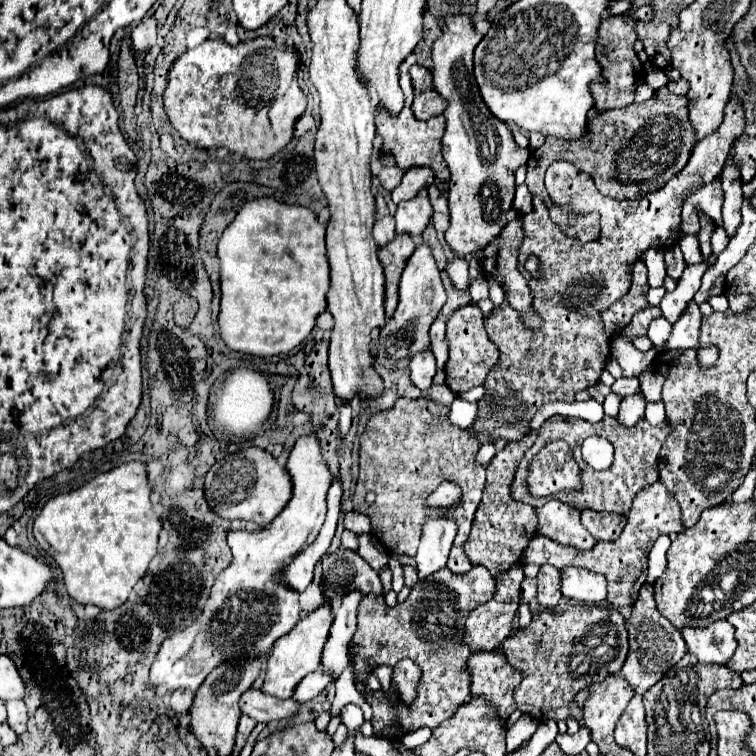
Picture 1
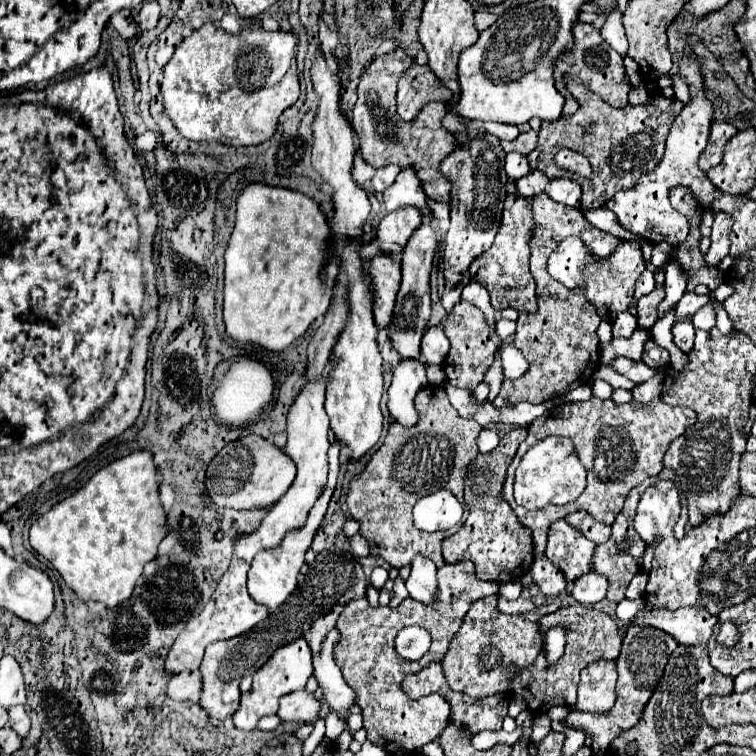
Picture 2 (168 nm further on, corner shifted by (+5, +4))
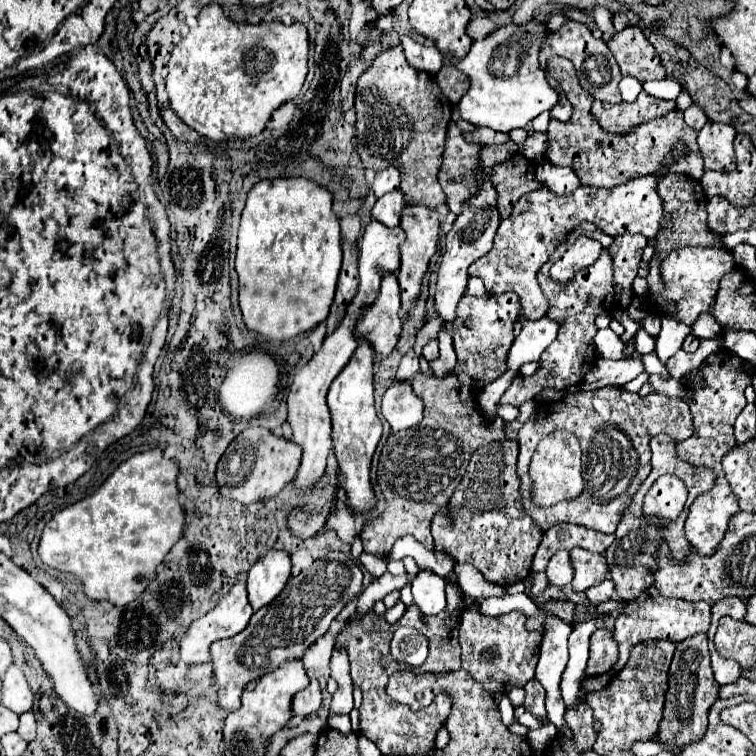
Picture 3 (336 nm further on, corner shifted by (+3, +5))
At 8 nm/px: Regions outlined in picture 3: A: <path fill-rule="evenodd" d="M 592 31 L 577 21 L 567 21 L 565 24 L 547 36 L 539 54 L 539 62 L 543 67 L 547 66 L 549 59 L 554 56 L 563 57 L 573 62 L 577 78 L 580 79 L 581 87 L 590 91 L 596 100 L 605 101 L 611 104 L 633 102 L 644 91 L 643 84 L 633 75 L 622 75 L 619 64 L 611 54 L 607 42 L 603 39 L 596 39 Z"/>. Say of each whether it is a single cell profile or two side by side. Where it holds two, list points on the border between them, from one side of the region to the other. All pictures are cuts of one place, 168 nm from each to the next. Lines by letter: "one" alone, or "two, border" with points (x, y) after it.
A: two, border (622, 75), (617, 85), (624, 99)

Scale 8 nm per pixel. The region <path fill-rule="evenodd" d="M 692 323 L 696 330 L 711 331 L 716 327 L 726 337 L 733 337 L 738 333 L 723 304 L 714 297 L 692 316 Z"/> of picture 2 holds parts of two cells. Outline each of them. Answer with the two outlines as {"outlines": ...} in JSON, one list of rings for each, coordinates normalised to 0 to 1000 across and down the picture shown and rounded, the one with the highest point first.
{"outlines":[[[[939,394],[939,401],[943,401],[943,406],[946,407],[947,414],[947,434],[951,435],[951,439],[960,446],[970,446],[974,443],[976,438],[974,437],[971,429],[967,422],[964,422],[964,417],[954,399],[950,399],[947,394]]],[[[935,401],[927,406],[918,418],[915,418],[915,427],[921,437],[940,438],[947,433],[947,414],[943,401]]]]}

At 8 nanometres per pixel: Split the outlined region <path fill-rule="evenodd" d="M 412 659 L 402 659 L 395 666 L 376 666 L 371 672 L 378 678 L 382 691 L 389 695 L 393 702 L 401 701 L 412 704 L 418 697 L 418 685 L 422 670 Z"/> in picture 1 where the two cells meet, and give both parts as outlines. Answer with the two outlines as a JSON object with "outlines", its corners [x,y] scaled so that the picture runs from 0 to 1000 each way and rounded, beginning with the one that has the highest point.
{"outlines":[[[[532,872],[520,881],[517,897],[519,913],[528,921],[528,927],[536,933],[545,931],[553,922],[553,906],[558,896],[558,886],[545,872]]],[[[504,880],[497,881],[491,885],[491,889],[495,890],[495,893],[500,897],[501,902],[505,906],[505,914],[515,919],[515,923],[520,929],[528,927],[528,921],[522,914],[519,913],[519,892],[521,890],[521,884],[517,881]]]]}

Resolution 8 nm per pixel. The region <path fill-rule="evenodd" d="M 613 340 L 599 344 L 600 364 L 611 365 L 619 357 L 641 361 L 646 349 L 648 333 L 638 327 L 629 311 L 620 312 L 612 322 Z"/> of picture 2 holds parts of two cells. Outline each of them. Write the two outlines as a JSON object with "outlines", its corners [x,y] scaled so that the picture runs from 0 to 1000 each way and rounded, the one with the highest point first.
{"outlines":[[[[832,411],[820,413],[810,426],[810,443],[815,447],[829,447],[836,444],[837,439],[841,439],[844,433],[844,425],[839,422]]],[[[844,434],[836,444],[829,447],[811,446],[803,455],[792,455],[794,481],[808,483],[819,472],[827,472],[833,476],[848,478],[849,468],[854,462],[857,440]]]]}

